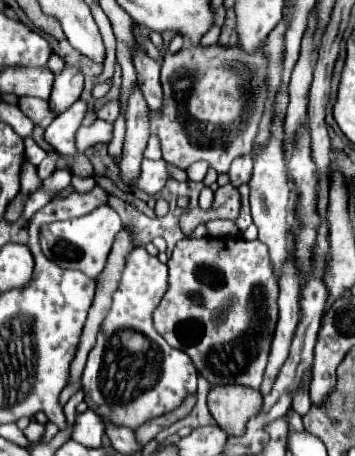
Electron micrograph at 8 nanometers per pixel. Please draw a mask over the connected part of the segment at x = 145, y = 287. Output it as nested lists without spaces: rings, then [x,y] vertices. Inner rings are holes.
[[[133,248],[127,256],[119,286],[113,294],[113,304],[99,328],[97,342],[89,352],[81,384],[85,402],[103,406],[95,410],[101,418],[115,418],[121,426],[137,428],[143,422],[175,410],[181,400],[197,390],[197,370],[183,350],[167,346],[167,342],[153,328],[153,310],[159,306],[167,290],[167,264],[149,256],[145,248]],[[133,330],[145,338],[149,346],[129,348],[123,342],[123,332]]]

